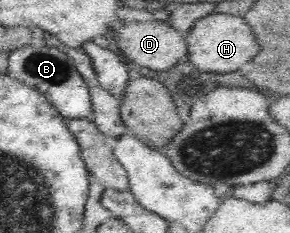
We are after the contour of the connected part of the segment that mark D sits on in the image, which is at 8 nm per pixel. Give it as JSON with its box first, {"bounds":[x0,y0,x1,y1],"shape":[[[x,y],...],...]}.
{"bounds":[112,18,187,70],"shape":[[[157,18],[147,22],[123,22],[119,30],[112,32],[118,52],[132,65],[147,67],[150,70],[169,70],[187,54],[187,41],[184,34],[173,28],[169,22]]]}

